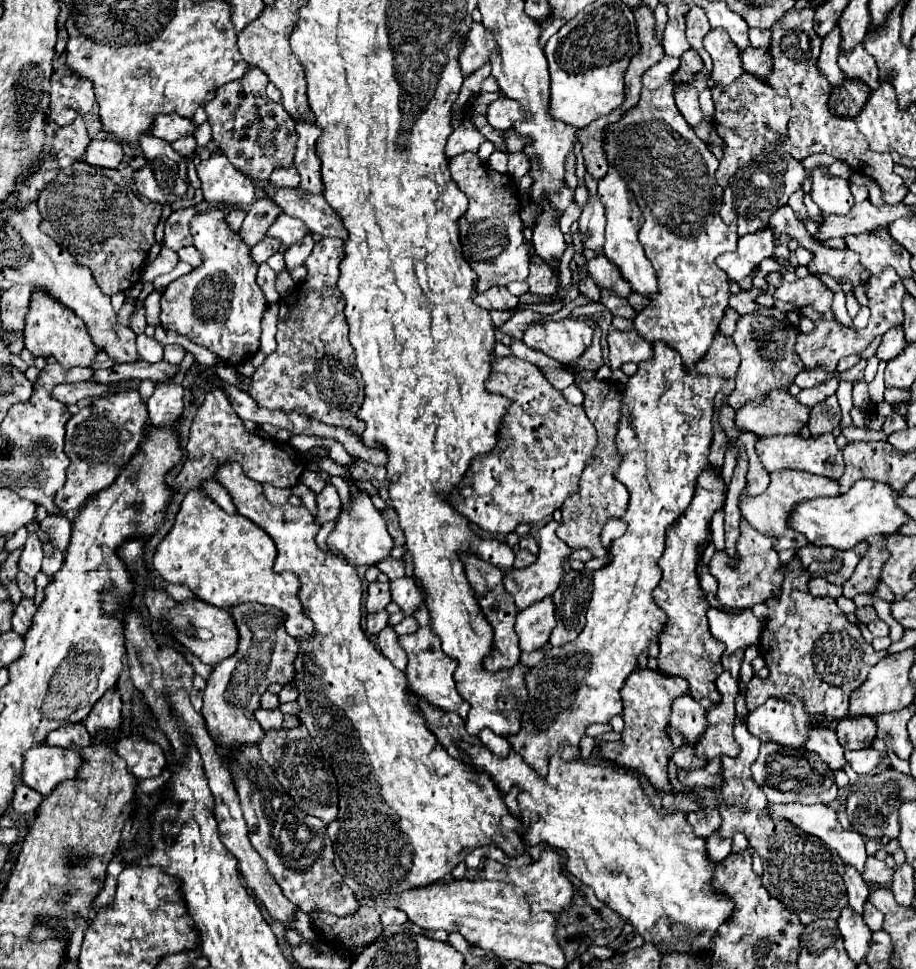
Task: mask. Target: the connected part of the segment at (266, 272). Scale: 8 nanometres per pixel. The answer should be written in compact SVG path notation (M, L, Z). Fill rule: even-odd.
M263 263L263 265L259 265L259 273L257 273L257 285L261 287L261 291L265 293L265 297L267 297L267 301L269 303L275 303L277 299L279 299L279 293L275 291L275 271L267 265L267 263Z

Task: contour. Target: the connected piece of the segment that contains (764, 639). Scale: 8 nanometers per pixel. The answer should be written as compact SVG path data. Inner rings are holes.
M795 557L793 561L783 565L781 571L785 573L783 589L779 593L779 599L771 599L765 603L769 607L769 619L765 621L761 639L759 639L759 653L769 667L769 677L767 679L751 679L751 683L747 685L747 709L749 711L757 709L769 697L797 695L811 715L819 715L829 721L837 721L847 713L849 693L867 679L869 669L875 663L879 663L887 655L887 651L875 651L863 639L857 625L847 621L845 613L837 607L833 597L811 597L811 593L807 591L807 583L809 583L811 575L803 569L799 557Z

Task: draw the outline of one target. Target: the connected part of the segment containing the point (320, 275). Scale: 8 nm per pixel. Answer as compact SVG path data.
M325 237L315 243L311 255L307 257L307 279L297 285L291 293L279 299L279 325L277 325L277 351L267 355L265 363L255 371L249 395L267 409L281 409L285 413L301 413L321 423L333 427L345 427L355 431L357 435L363 433L365 425L357 419L357 409L363 403L363 379L359 369L355 369L355 353L349 343L349 327L343 315L343 295L337 289L339 277L339 263L345 257L343 247L337 247L339 241L331 239L329 247L325 247Z

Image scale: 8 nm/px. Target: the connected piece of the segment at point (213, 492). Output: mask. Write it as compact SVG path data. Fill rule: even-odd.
M205 481L203 491L205 491L223 511L227 511L227 513L237 513L235 505L233 505L233 501L231 501L231 495L229 495L219 483L215 483L215 481Z

